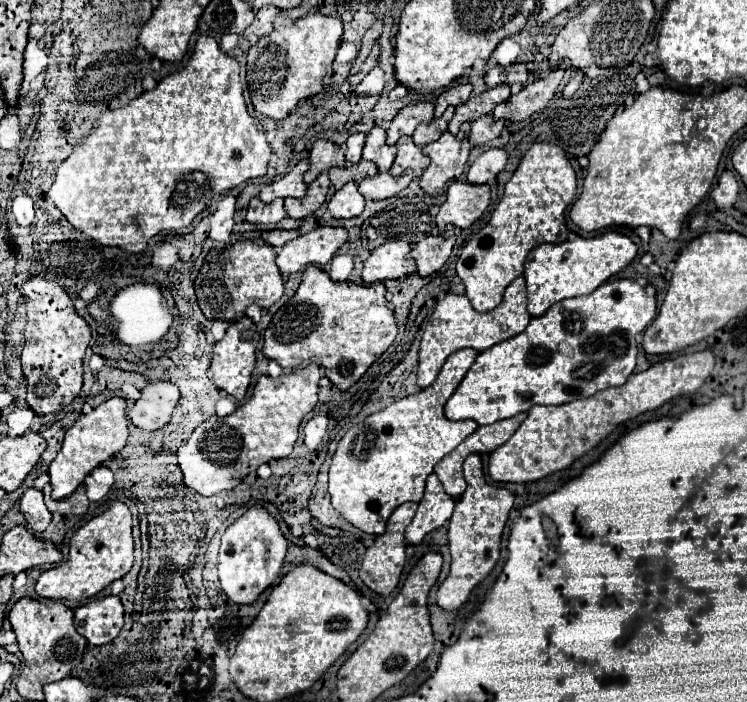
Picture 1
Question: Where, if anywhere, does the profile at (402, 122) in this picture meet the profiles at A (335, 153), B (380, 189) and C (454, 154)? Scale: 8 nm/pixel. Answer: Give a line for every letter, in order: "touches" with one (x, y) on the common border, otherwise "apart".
A: apart
B: apart
C: apart

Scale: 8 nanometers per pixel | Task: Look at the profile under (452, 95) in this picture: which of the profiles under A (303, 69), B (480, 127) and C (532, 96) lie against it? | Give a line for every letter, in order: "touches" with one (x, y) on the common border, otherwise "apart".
A: apart
B: apart
C: apart

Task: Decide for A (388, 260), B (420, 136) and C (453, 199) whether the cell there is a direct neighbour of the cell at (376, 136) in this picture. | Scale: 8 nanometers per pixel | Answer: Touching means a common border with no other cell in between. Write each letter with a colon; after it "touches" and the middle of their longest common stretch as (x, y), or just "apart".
A: apart
B: apart
C: apart

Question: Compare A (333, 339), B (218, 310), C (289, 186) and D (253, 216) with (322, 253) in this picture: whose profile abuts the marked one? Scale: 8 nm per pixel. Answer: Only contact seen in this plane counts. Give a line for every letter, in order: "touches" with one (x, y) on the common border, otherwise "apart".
A: touches (313, 265)
B: touches (277, 264)
C: apart
D: apart

